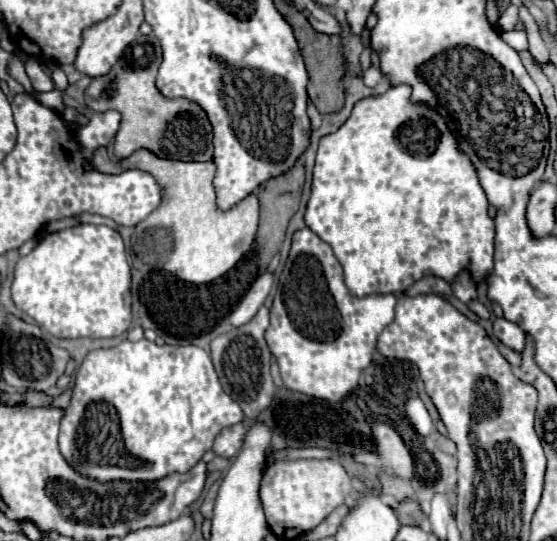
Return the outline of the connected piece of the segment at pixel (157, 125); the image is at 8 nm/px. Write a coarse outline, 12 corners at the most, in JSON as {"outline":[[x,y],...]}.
{"outline":[[154,34],[138,36],[86,106],[118,110],[116,158],[212,160],[212,126],[186,98],[154,86]]}

